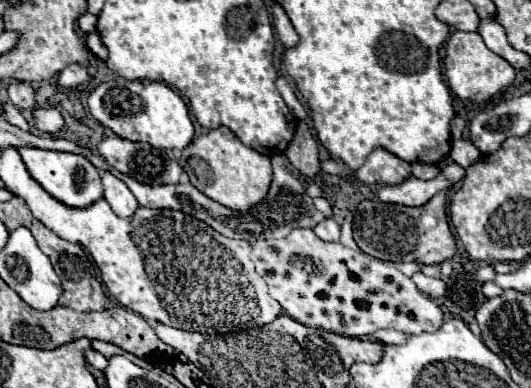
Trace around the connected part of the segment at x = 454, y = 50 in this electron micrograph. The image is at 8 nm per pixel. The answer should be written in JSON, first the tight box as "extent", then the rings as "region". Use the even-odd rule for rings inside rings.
{"extent":[444,30,514,102],"region":[[[456,30],[446,42],[444,66],[446,66],[446,76],[448,76],[452,92],[458,98],[470,100],[470,102],[488,102],[490,98],[502,94],[514,82],[514,68],[502,56],[496,56],[484,44],[478,32]]]}

